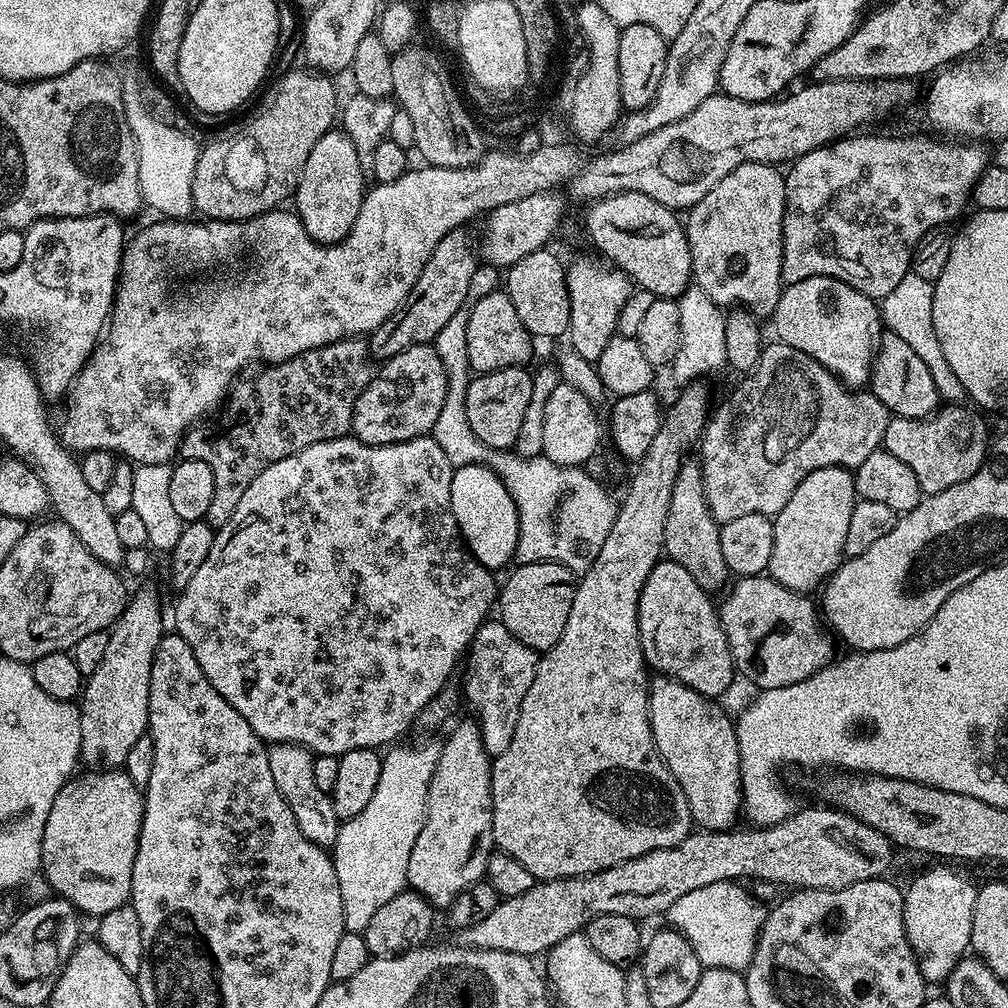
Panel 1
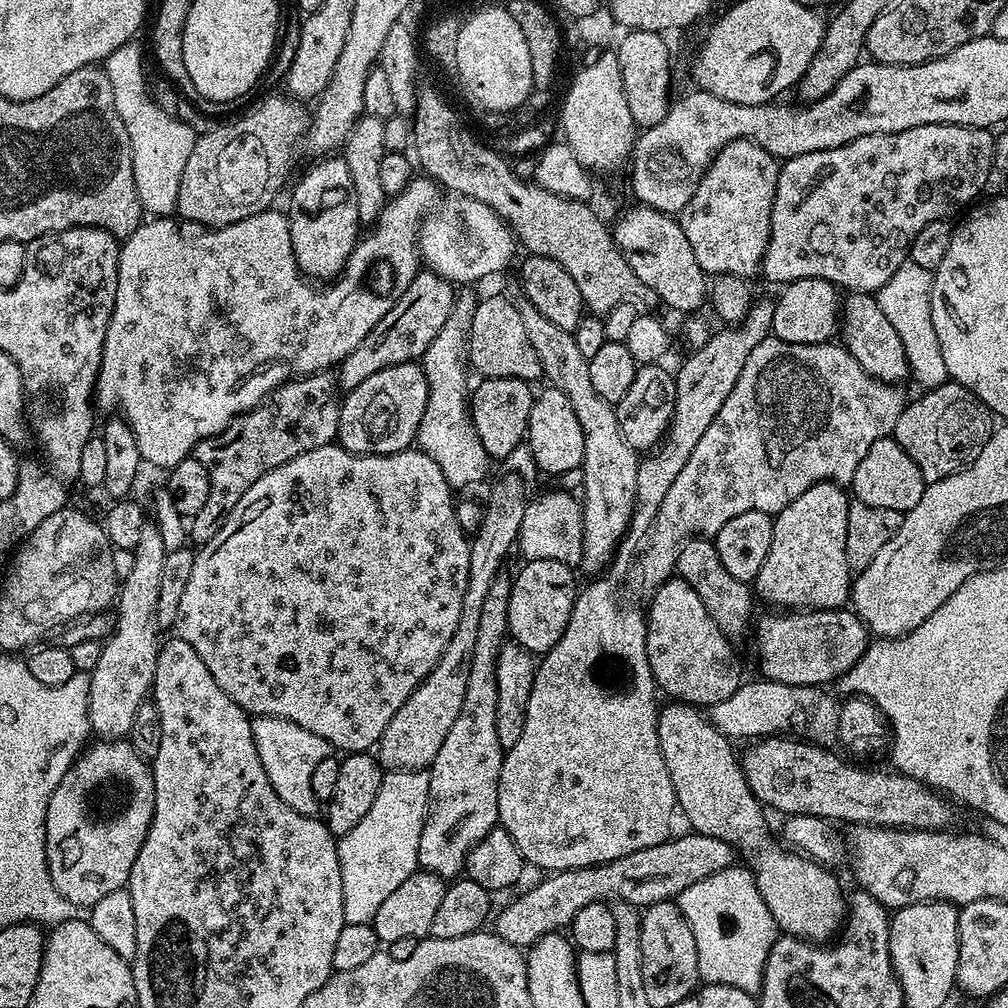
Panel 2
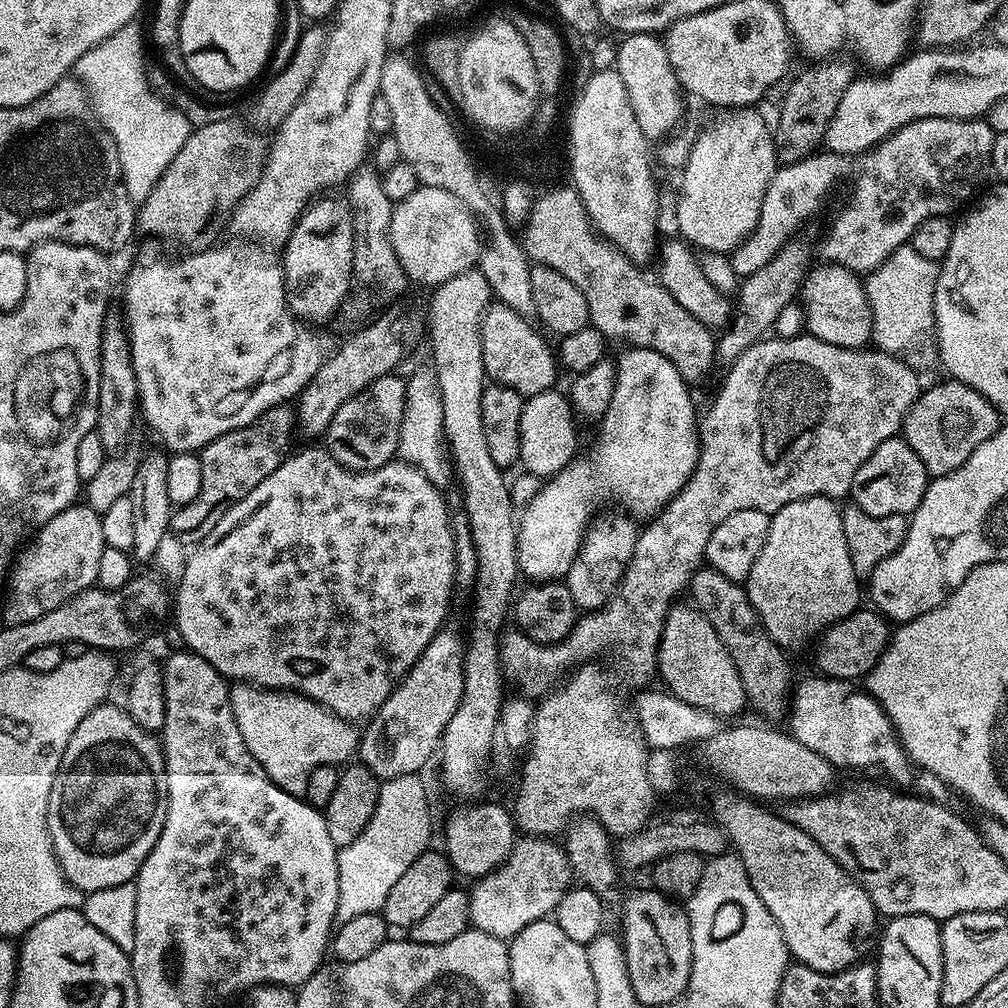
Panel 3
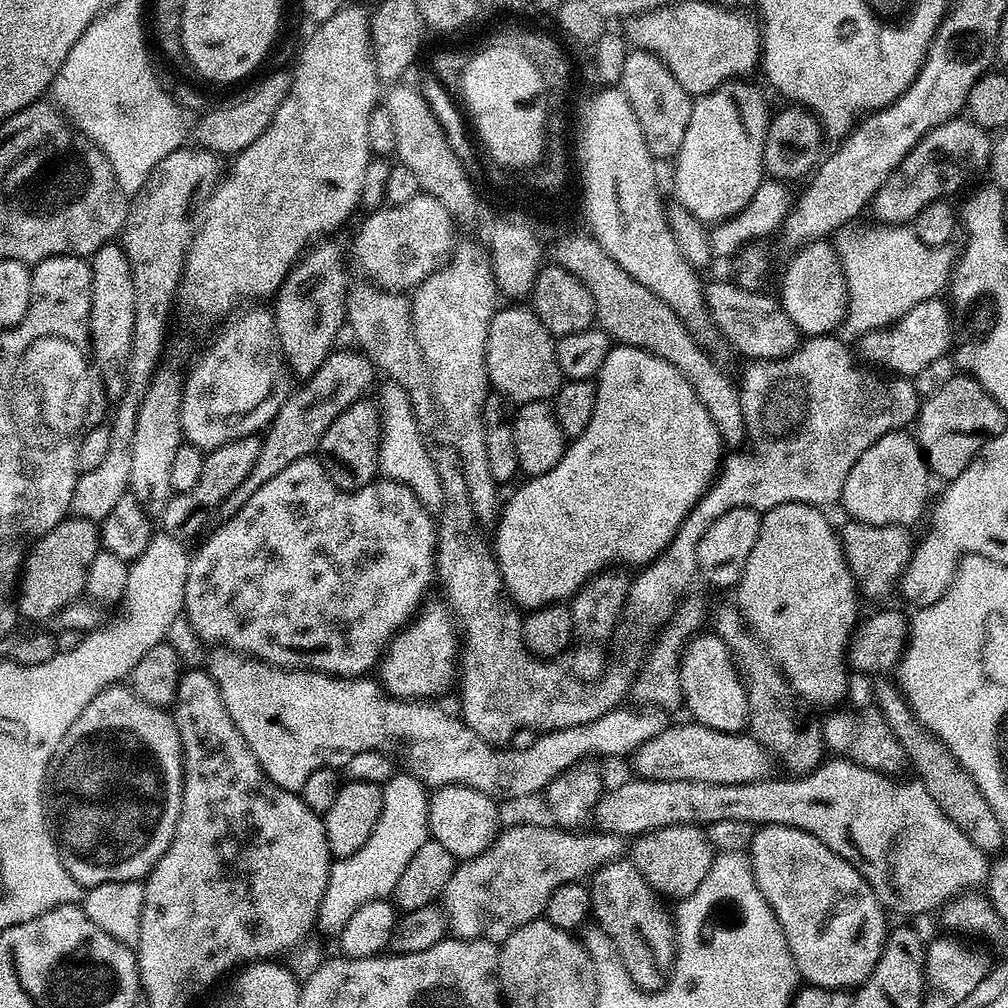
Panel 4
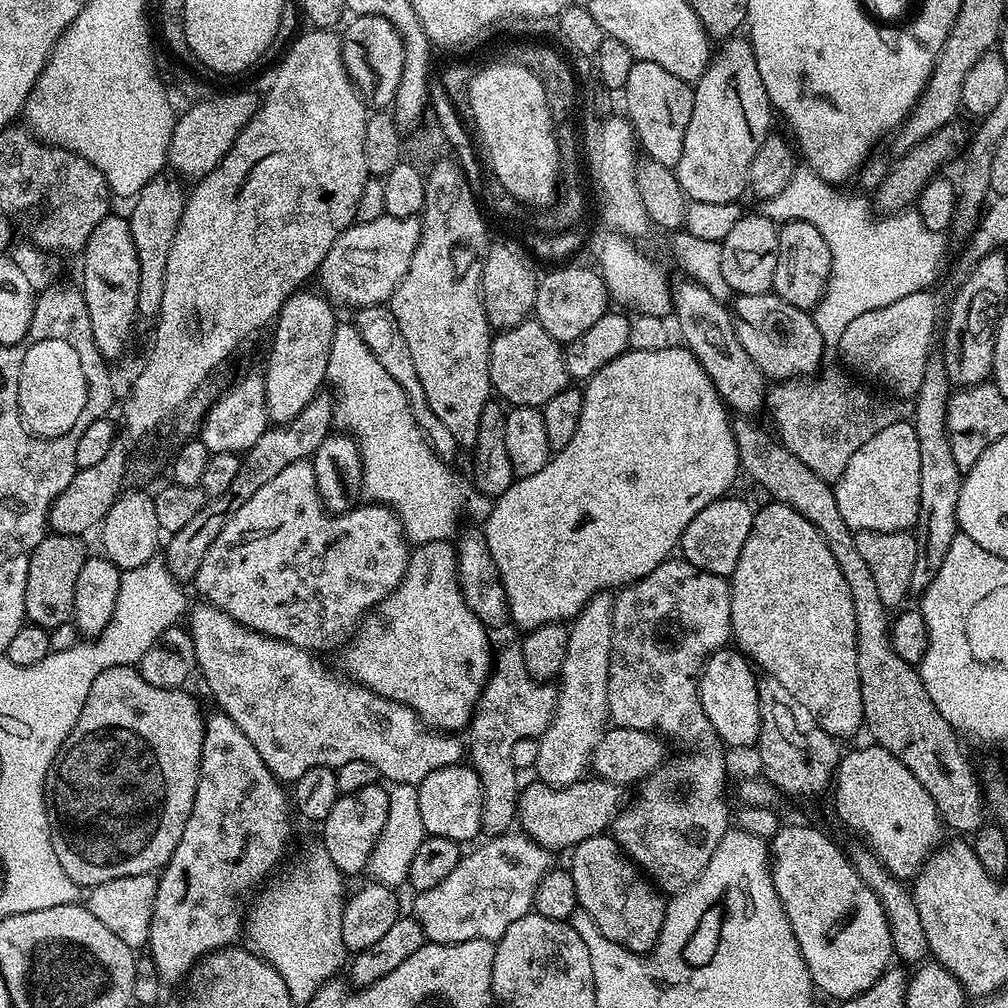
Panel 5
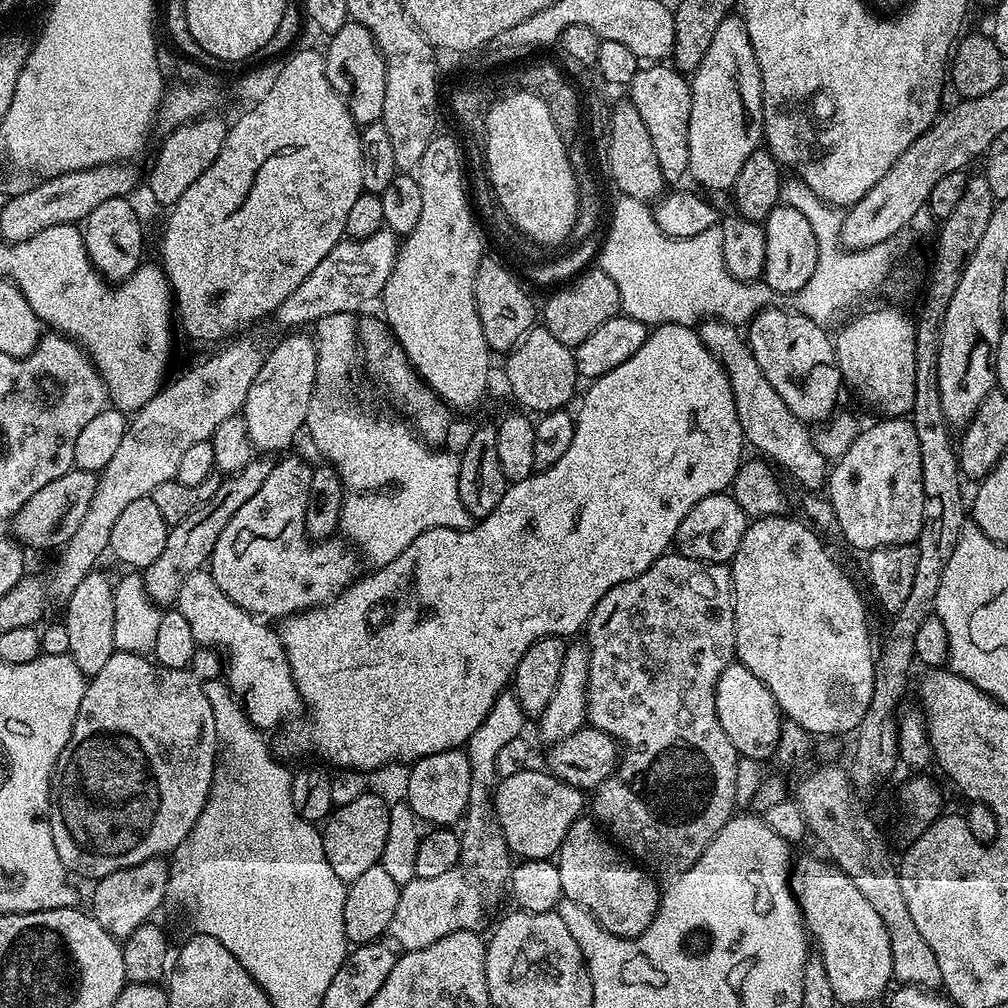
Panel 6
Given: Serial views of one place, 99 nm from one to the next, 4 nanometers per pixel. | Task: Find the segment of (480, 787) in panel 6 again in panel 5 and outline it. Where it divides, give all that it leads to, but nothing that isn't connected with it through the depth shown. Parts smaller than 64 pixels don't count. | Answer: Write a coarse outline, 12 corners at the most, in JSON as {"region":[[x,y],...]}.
{"region":[[519,647],[495,657],[466,729],[485,837],[518,816],[514,746],[535,740],[557,689]]}

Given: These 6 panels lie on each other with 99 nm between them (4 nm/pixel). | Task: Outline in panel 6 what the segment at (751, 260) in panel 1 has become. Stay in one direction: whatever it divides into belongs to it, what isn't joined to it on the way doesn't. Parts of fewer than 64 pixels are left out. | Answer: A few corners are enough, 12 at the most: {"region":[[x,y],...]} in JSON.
{"region":[[739,15],[691,73],[688,176],[731,189],[764,138]]}

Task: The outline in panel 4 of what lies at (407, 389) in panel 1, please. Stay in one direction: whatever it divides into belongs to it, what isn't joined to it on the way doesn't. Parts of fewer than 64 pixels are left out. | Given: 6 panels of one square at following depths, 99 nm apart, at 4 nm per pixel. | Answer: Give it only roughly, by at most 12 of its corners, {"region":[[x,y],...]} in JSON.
{"region":[[353,402],[318,459],[343,492],[377,479],[380,409]]}

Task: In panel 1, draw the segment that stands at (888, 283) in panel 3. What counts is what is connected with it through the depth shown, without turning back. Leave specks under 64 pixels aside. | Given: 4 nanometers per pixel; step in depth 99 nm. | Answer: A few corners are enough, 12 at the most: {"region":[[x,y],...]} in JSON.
{"region":[[910,270],[878,305],[938,386],[965,399],[934,334],[933,281]]}

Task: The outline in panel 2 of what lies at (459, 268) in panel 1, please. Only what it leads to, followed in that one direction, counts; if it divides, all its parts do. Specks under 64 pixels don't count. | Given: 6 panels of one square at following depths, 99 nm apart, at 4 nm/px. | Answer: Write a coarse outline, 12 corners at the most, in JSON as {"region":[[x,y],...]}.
{"region":[[417,271],[390,314],[339,364],[350,390],[419,361],[457,289]]}

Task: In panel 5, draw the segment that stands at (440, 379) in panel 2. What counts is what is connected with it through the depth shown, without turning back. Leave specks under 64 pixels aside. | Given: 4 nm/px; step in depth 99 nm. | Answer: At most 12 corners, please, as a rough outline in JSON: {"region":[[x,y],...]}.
{"region":[[355,323],[330,350],[332,418],[363,499],[409,545],[451,541],[464,488]]}

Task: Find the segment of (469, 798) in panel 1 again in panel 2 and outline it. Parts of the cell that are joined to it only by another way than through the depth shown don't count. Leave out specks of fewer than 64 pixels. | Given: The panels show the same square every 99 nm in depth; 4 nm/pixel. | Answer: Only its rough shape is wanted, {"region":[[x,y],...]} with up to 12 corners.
{"region":[[511,579],[478,617],[462,710],[434,762],[418,865],[456,878],[497,827],[496,659]]}

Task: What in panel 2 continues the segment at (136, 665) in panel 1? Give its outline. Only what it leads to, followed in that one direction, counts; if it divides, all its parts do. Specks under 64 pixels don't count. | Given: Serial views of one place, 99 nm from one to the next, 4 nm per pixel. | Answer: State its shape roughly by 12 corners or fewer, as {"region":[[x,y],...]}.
{"region":[[145,522],[88,678],[88,726],[131,733],[160,653],[169,550]]}

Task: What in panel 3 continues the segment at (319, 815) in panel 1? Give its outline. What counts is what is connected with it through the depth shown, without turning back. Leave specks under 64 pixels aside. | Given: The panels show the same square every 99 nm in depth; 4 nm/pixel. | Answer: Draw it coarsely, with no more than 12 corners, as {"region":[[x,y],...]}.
{"region":[[236,682],[246,750],[292,796],[351,761],[355,723],[298,692]]}

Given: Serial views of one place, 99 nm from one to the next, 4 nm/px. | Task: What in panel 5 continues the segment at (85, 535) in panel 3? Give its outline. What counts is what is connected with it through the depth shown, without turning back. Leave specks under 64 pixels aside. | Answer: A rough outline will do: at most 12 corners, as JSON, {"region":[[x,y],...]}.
{"region":[[45,534],[30,554],[27,623],[73,619],[78,536]]}

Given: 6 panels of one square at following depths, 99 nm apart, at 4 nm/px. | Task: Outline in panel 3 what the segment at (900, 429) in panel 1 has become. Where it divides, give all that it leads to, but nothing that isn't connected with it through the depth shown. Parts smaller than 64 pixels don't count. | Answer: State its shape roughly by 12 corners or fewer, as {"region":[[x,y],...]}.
{"region":[[944,378],[906,414],[902,438],[929,477],[958,470],[1000,413]]}

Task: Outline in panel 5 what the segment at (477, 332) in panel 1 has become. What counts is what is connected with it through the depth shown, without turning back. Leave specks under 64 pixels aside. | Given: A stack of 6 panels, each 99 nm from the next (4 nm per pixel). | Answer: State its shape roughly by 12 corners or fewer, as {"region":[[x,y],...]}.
{"region":[[535,318],[497,331],[501,401],[543,409],[569,387],[564,349]]}

